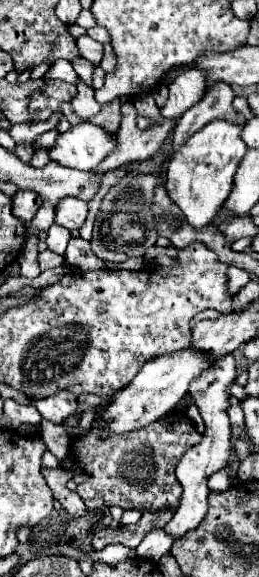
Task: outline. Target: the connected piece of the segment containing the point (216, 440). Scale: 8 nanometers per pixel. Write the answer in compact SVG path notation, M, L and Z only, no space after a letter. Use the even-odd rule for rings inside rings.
M228 354L216 362L216 370L204 372L198 380L192 382L192 386L188 390L206 424L206 432L204 432L204 440L198 446L194 446L192 450L188 450L176 466L176 476L178 476L178 482L182 484L184 492L182 492L178 510L174 512L172 520L164 528L172 536L174 542L184 538L184 534L188 530L194 530L200 524L200 520L206 516L208 478L210 478L210 474L214 474L216 470L220 470L228 464L232 444L230 444L230 422L228 422L226 410L228 410L228 396L230 396L228 386L234 382L234 378L236 378L236 364L234 364L234 356Z

